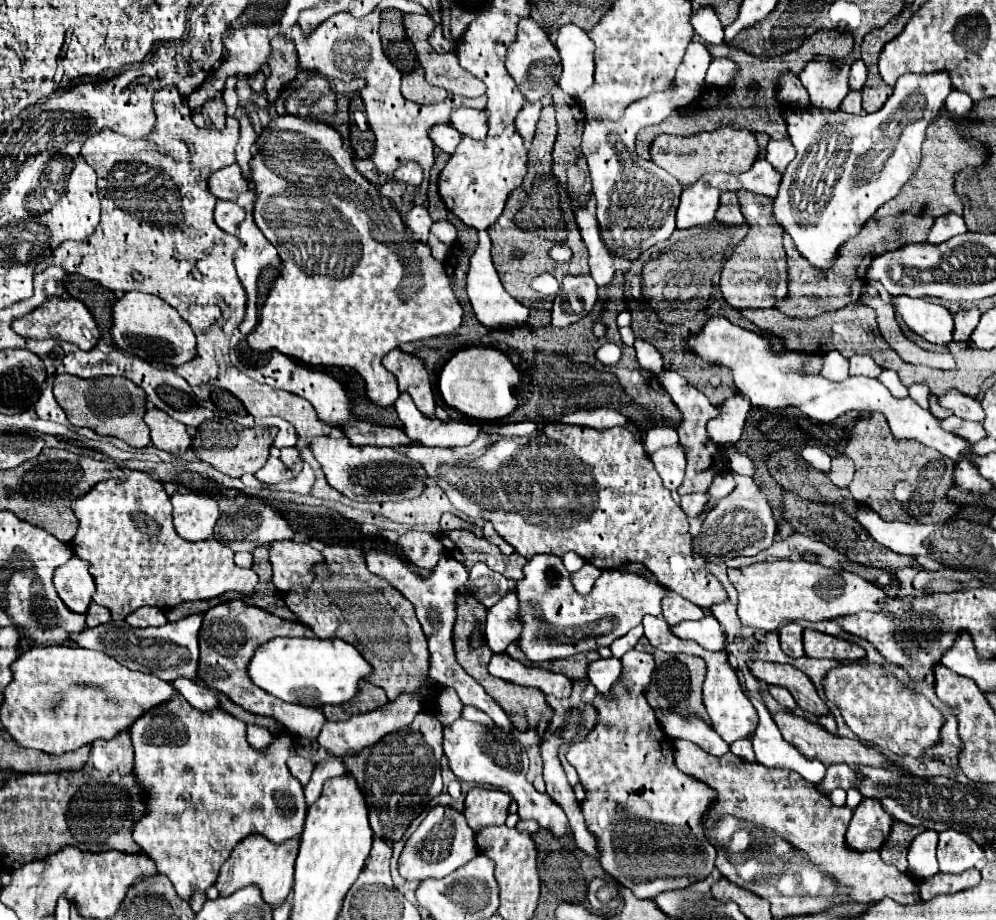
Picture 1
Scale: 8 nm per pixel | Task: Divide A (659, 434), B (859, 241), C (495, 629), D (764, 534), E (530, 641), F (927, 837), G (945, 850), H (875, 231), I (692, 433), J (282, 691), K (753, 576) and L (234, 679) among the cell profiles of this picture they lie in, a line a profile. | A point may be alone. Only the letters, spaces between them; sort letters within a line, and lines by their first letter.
A
B H
C
D
E
F
G
I
J
K
L

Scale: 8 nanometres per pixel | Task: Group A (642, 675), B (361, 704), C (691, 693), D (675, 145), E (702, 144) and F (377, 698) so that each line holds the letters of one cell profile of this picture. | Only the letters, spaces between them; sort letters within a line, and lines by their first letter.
A
B F
C
D E

